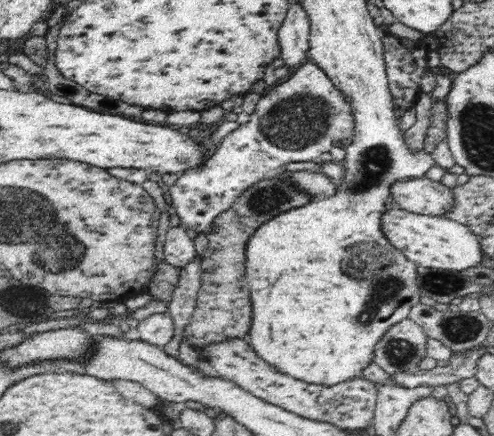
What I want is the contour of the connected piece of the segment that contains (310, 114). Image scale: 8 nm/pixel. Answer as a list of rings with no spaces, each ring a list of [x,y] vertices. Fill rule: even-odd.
[[[309,60],[303,61],[291,70],[282,84],[270,88],[268,94],[258,101],[249,122],[229,132],[229,135],[222,139],[213,156],[205,161],[203,167],[184,171],[178,176],[176,182],[168,187],[172,205],[177,211],[176,216],[185,227],[207,235],[211,232],[215,219],[233,205],[239,193],[243,193],[249,186],[261,181],[267,171],[273,171],[277,167],[284,167],[288,163],[297,163],[297,161],[318,161],[320,155],[329,152],[333,145],[349,140],[353,135],[353,125],[353,112],[345,96],[333,86],[329,76],[321,71],[318,65]]]

